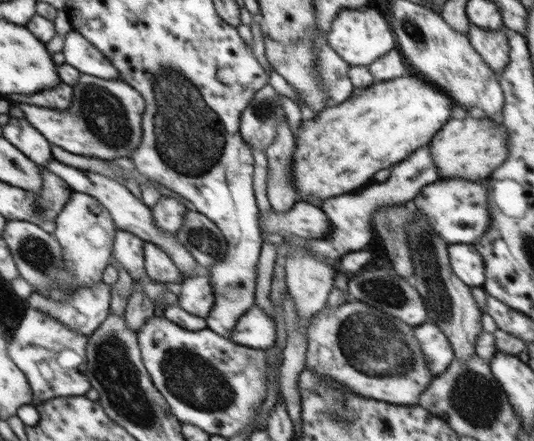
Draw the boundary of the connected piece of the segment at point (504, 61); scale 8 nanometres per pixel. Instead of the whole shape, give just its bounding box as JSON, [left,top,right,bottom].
[468,22,510,76]

